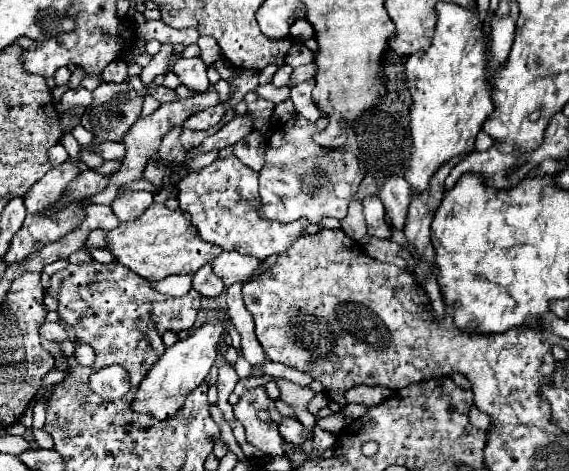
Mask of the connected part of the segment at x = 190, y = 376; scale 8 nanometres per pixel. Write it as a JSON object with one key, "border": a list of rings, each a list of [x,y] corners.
{"border":[[[207,320],[199,328],[193,328],[193,332],[185,340],[167,348],[165,354],[159,358],[159,362],[149,370],[147,378],[141,382],[133,402],[133,410],[151,414],[159,420],[171,418],[181,408],[183,398],[205,380],[209,368],[215,362],[217,344],[221,342],[223,334],[225,334],[225,320]]]}

